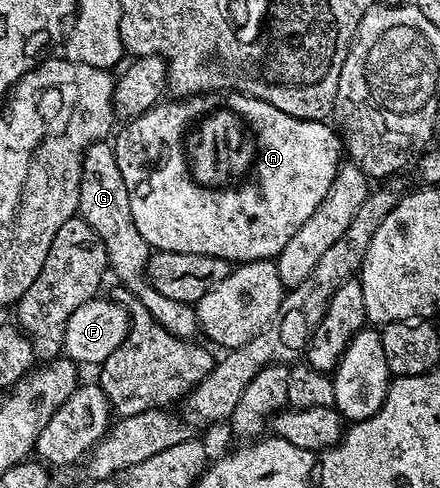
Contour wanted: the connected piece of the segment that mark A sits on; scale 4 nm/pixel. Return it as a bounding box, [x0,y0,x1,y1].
[113,91,344,263]

